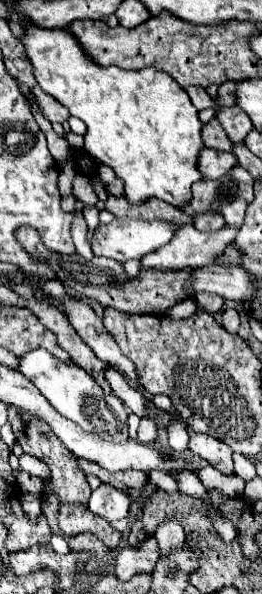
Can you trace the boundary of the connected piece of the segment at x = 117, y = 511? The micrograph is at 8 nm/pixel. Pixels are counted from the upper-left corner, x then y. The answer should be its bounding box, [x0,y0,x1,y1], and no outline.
[87,484,131,522]

